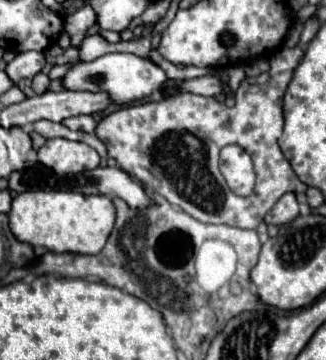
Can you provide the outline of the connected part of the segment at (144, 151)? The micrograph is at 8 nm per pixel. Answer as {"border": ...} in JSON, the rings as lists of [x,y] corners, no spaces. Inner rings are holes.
{"border":[[[285,46],[275,52],[271,56],[271,70],[257,76],[257,84],[249,78],[241,82],[235,106],[231,108],[215,98],[185,92],[159,102],[119,108],[99,122],[95,134],[101,142],[111,142],[111,158],[115,158],[129,176],[167,198],[195,220],[257,228],[285,192],[299,194],[307,190],[277,144],[283,130],[283,94],[301,58],[303,50],[299,46]],[[227,144],[239,144],[253,158],[257,184],[249,198],[233,194],[219,172],[219,152]]]}

